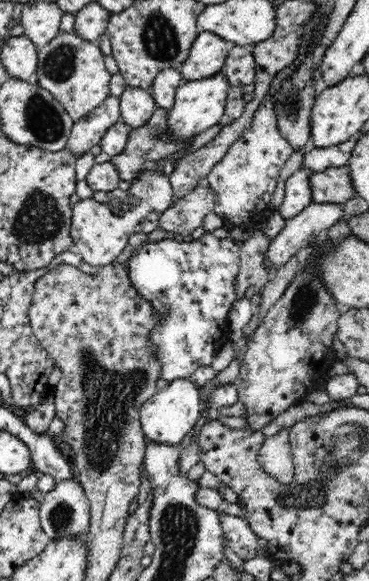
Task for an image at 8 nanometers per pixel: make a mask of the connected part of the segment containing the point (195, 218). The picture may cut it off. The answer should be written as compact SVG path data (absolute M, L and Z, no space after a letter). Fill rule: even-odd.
M195 187L175 205L159 215L159 228L175 233L177 238L189 235L201 227L205 215L214 211L215 193L210 187Z

